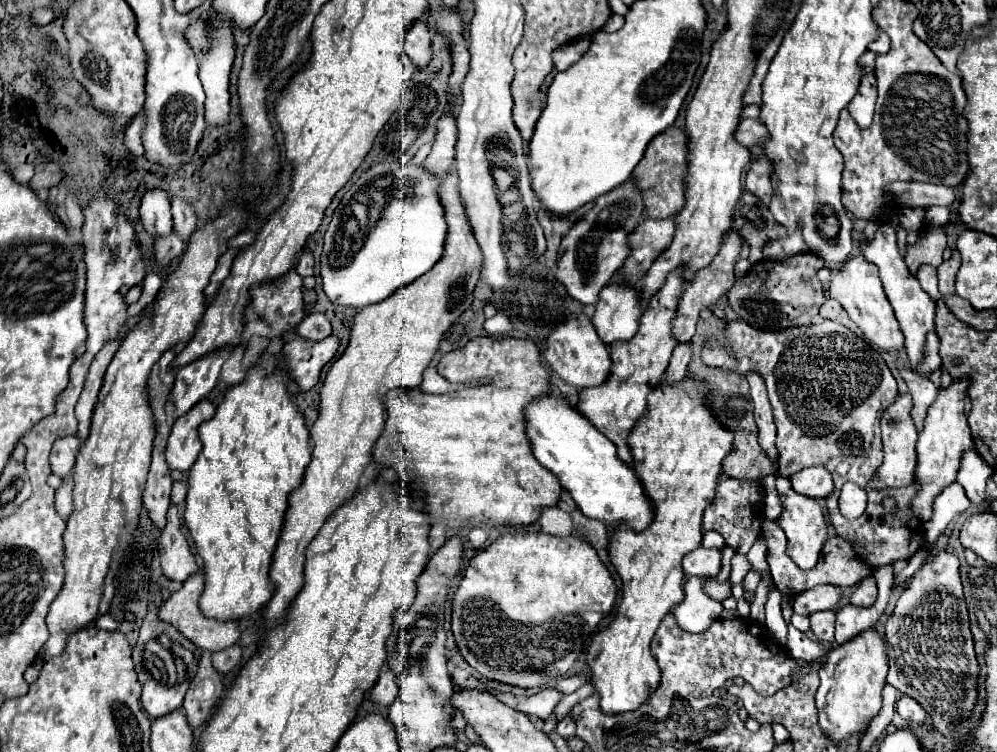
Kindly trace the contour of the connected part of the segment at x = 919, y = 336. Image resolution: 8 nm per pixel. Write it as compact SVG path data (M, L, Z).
M881 224L879 230L875 232L875 238L863 246L863 256L879 266L881 282L885 288L885 294L895 310L895 316L901 324L901 330L905 334L905 352L911 370L921 366L925 360L925 336L927 332L935 330L935 300L925 294L925 290L919 286L917 278L909 274L907 264L899 254L895 254L895 228L889 224Z

